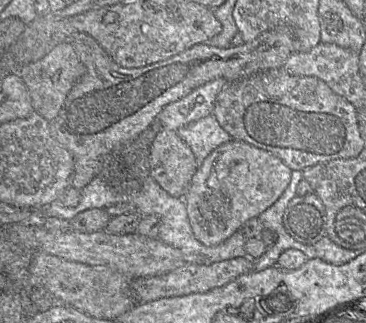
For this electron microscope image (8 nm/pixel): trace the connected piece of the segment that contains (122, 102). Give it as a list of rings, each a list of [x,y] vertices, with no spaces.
[[[279,27],[262,32],[254,40],[229,48],[217,48],[208,44],[197,44],[169,59],[141,68],[124,68],[116,64],[105,50],[88,34],[76,33],[70,39],[85,73],[69,91],[58,115],[49,122],[52,136],[64,146],[74,160],[71,186],[82,189],[97,176],[103,157],[116,148],[137,139],[162,109],[185,97],[199,86],[217,78],[227,83],[238,81],[262,71],[278,68],[295,52],[295,33],[290,27]]]

